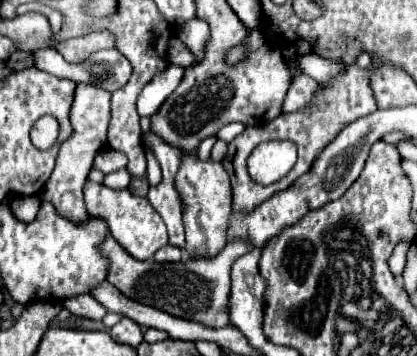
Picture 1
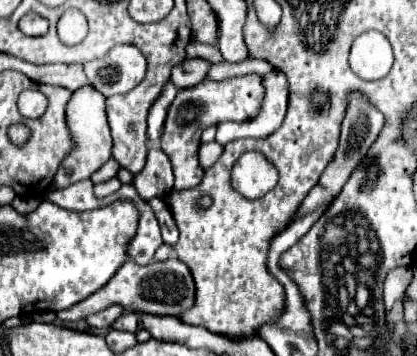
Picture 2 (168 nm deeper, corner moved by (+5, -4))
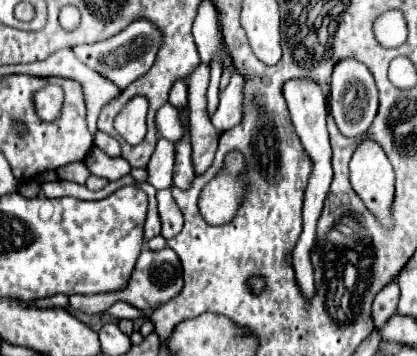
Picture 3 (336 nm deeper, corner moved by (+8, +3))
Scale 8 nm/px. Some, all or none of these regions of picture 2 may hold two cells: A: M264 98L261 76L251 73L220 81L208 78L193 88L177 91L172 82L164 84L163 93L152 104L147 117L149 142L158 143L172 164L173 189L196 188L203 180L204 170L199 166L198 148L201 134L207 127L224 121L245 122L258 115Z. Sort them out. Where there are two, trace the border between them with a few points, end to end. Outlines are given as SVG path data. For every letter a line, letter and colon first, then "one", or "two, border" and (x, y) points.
A: two, border (178, 91), (168, 107), (158, 142)

